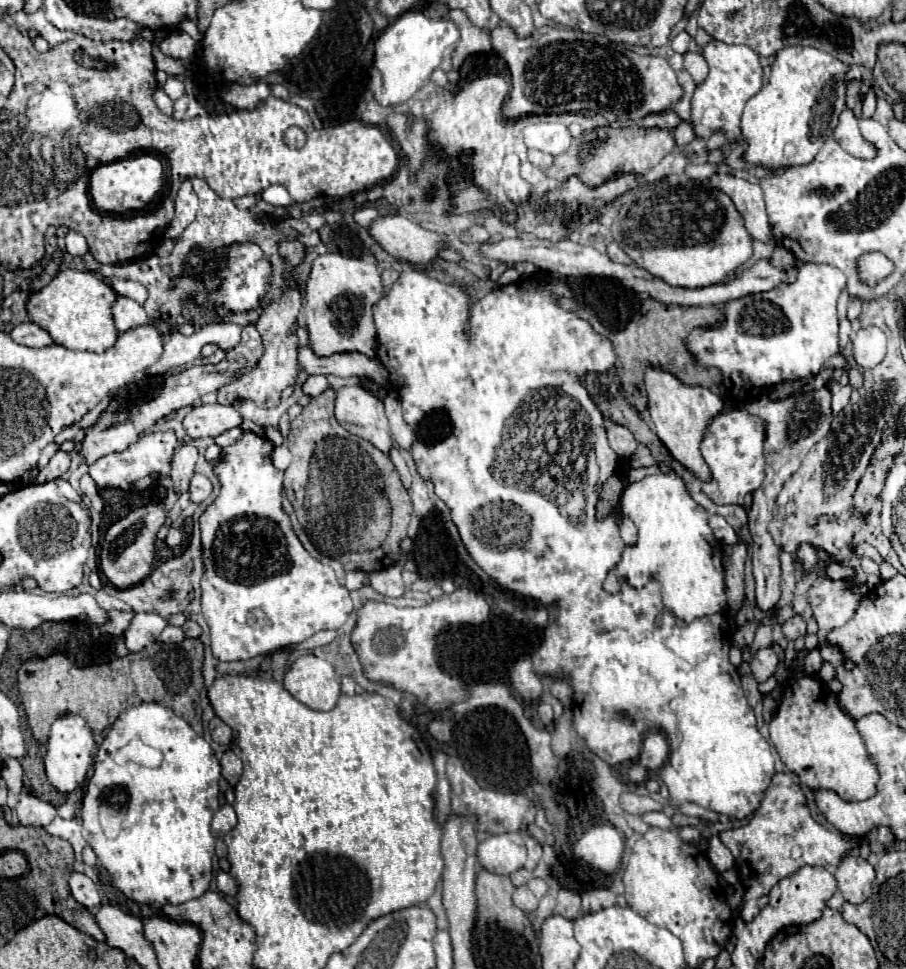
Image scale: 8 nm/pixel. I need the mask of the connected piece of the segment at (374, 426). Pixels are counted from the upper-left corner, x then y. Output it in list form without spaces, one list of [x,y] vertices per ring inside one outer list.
[[[362,386],[340,388],[336,396],[336,420],[356,436],[374,444],[380,452],[390,454],[392,436],[384,404]]]

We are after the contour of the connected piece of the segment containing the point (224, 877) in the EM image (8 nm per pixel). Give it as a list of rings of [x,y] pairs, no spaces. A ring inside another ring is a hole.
[[[218,872],[216,874],[216,886],[218,886],[218,890],[222,892],[222,894],[226,894],[226,896],[236,896],[236,884],[234,884],[234,880],[230,878],[230,874],[226,874],[226,872]]]

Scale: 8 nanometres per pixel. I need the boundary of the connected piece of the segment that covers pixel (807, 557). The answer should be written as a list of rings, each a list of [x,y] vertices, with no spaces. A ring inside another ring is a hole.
[[[802,546],[802,548],[798,550],[798,558],[800,558],[802,568],[804,568],[804,570],[810,570],[818,560],[828,558],[828,554],[824,554],[824,552],[816,550],[816,548],[810,548],[810,546]]]

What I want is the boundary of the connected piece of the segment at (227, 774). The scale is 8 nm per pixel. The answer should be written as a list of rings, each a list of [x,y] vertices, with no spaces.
[[[226,750],[220,764],[222,764],[222,776],[228,780],[228,784],[236,786],[242,776],[242,760],[232,750]]]

